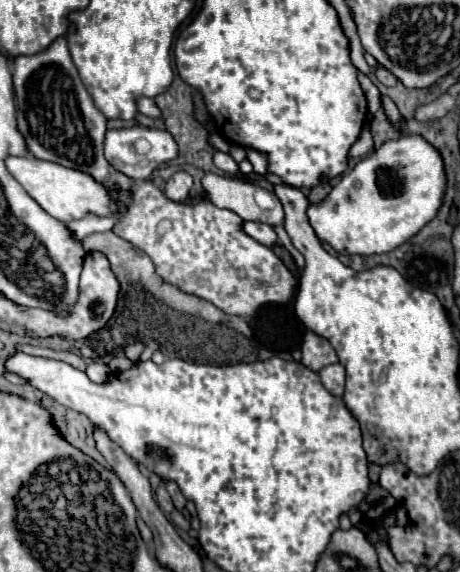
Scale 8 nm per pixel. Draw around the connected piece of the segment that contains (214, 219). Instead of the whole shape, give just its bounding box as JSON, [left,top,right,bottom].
[114,181,296,319]

